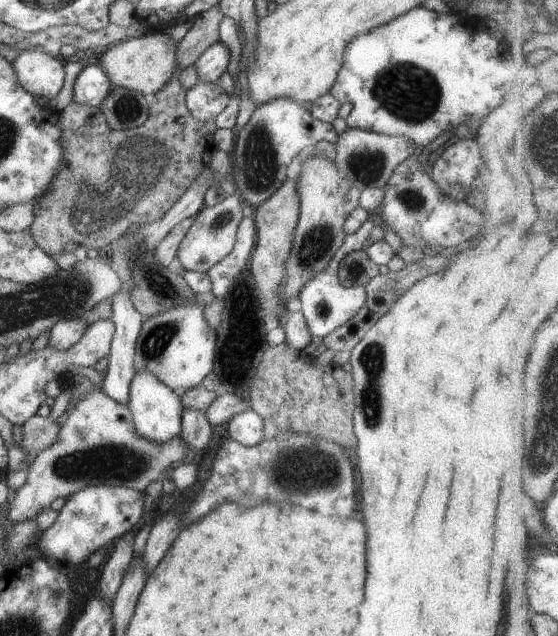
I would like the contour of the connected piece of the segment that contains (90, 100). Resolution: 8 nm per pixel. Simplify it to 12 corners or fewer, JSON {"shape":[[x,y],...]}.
{"shape":[[100,65],[75,78],[71,102],[97,106],[111,83]]}

